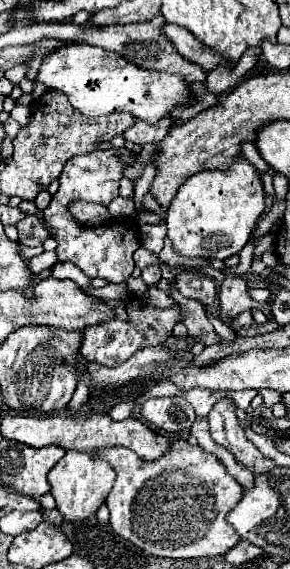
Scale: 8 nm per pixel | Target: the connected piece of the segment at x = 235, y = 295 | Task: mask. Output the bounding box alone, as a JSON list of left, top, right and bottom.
[218,276,273,326]

